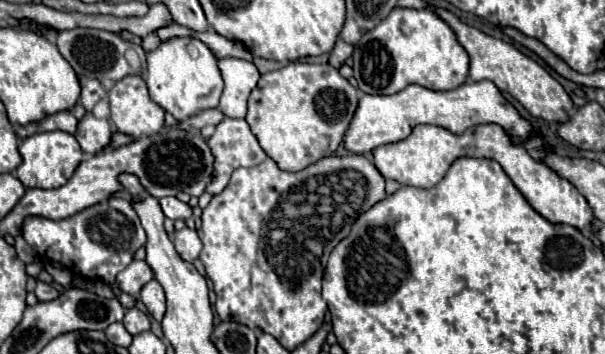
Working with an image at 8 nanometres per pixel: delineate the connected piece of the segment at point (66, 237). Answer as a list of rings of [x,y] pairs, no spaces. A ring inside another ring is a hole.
[[[112,197],[60,221],[52,221],[46,217],[26,217],[22,223],[22,237],[36,251],[36,255],[62,263],[82,279],[108,281],[110,289],[124,309],[136,307],[138,299],[122,291],[116,281],[118,271],[126,269],[134,259],[134,249],[146,245],[146,233],[130,201]]]

